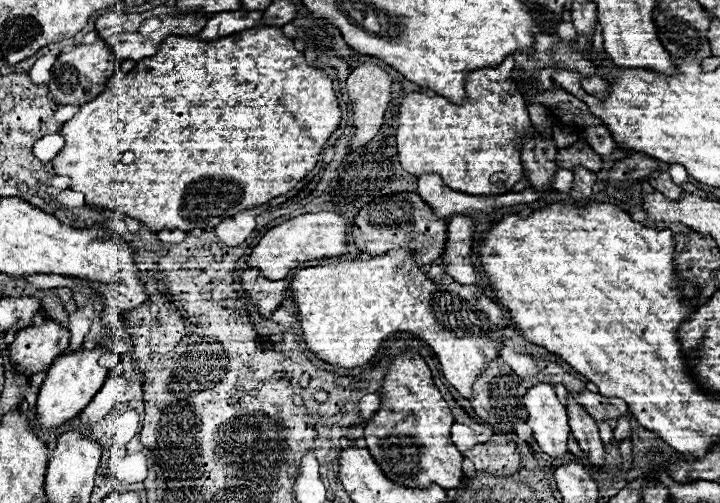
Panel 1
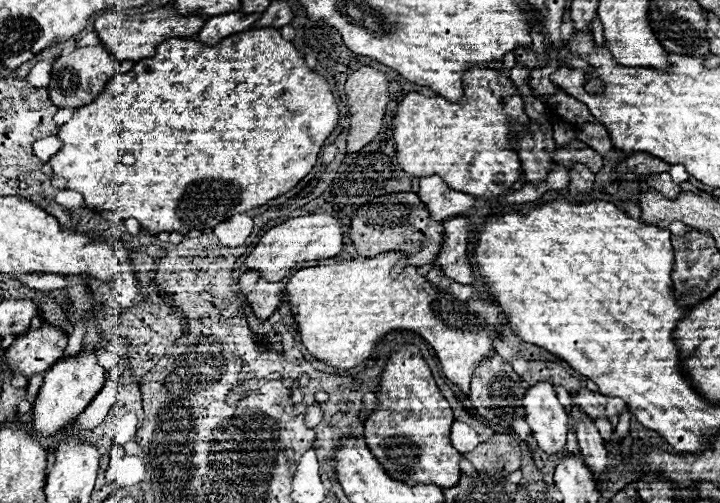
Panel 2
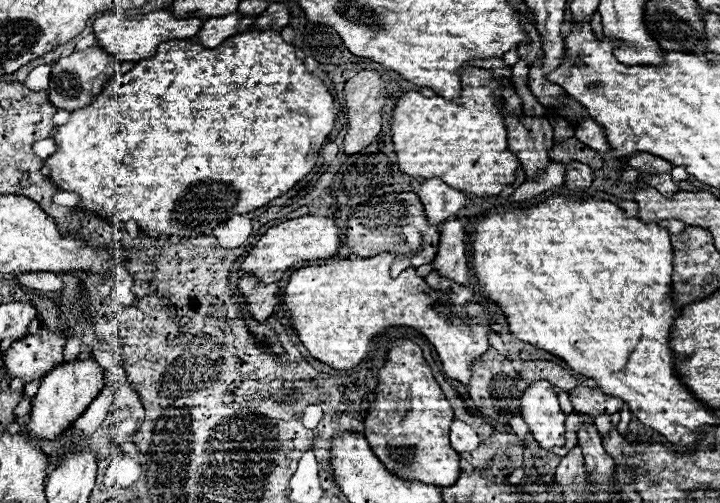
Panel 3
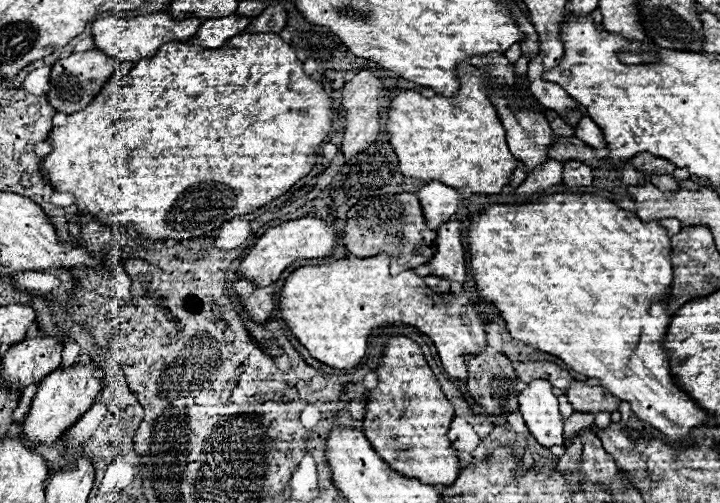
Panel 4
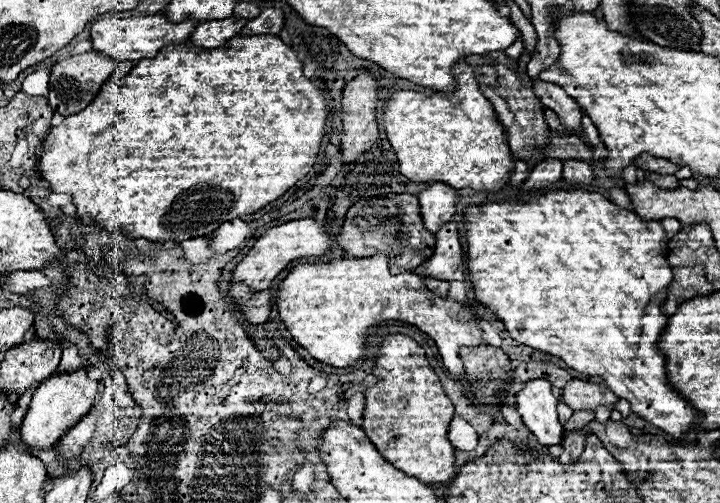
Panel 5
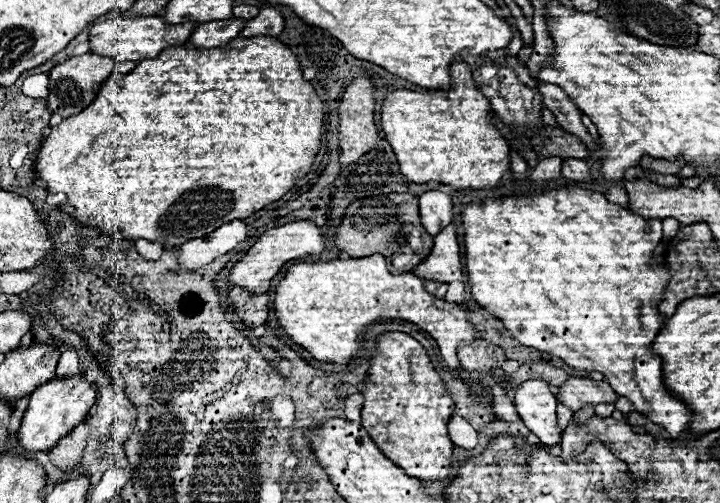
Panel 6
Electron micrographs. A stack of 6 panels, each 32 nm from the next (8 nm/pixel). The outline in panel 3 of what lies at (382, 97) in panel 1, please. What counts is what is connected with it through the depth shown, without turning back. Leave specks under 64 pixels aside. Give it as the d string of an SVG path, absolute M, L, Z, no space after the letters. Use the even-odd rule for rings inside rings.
M360 70L354 78L350 78L344 86L344 106L348 110L348 132L344 136L344 154L352 156L364 150L368 144L376 140L382 126L382 106L386 102L386 86L384 80L374 70Z

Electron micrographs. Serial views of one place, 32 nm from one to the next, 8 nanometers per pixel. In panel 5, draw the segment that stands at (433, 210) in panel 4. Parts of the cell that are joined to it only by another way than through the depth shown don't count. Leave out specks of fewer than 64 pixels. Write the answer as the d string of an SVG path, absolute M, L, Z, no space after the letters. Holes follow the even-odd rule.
M440 182L432 184L428 190L420 192L418 200L420 200L420 212L422 212L424 226L432 234L436 234L454 216L456 194L452 188L444 186Z

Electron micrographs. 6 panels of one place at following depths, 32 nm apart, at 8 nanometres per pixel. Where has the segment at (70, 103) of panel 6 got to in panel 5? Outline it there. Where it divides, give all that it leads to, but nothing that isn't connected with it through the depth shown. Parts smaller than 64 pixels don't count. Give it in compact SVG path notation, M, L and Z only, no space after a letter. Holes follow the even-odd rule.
M84 52L78 56L70 56L58 64L52 66L50 70L50 94L48 94L48 104L54 108L54 112L62 114L62 116L70 116L76 114L80 110L84 110L100 92L100 88L104 86L104 82L114 74L116 70L116 60L112 60L110 56L98 54L98 52Z

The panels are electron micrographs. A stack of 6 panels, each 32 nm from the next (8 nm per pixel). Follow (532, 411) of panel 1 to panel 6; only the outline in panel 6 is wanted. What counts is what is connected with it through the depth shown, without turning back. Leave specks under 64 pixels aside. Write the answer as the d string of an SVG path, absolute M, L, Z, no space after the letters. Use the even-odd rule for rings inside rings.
M526 380L518 386L514 396L514 408L524 426L540 438L540 444L560 444L560 430L556 424L558 400L550 392L550 386L542 380Z

